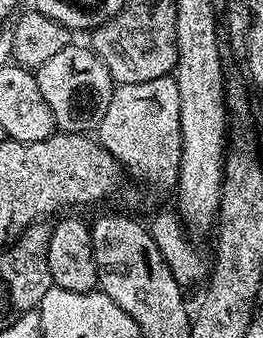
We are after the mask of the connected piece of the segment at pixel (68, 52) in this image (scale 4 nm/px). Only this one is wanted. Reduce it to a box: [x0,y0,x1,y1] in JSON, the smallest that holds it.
[34,43,117,134]

